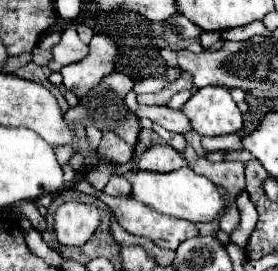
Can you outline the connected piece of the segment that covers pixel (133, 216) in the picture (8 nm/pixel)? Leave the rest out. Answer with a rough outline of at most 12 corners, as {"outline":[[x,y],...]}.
{"outline":[[99,193],[121,227],[177,249],[195,223],[161,215],[131,197]]}

